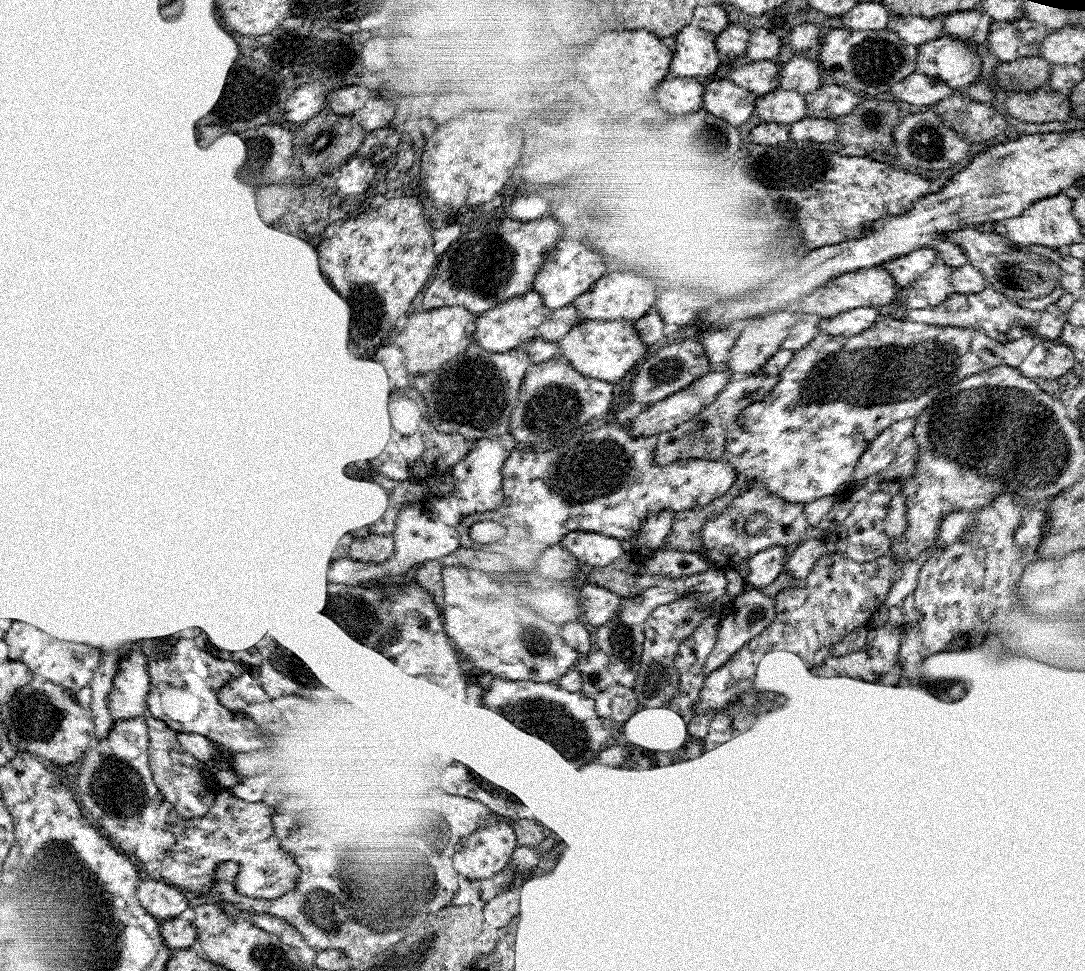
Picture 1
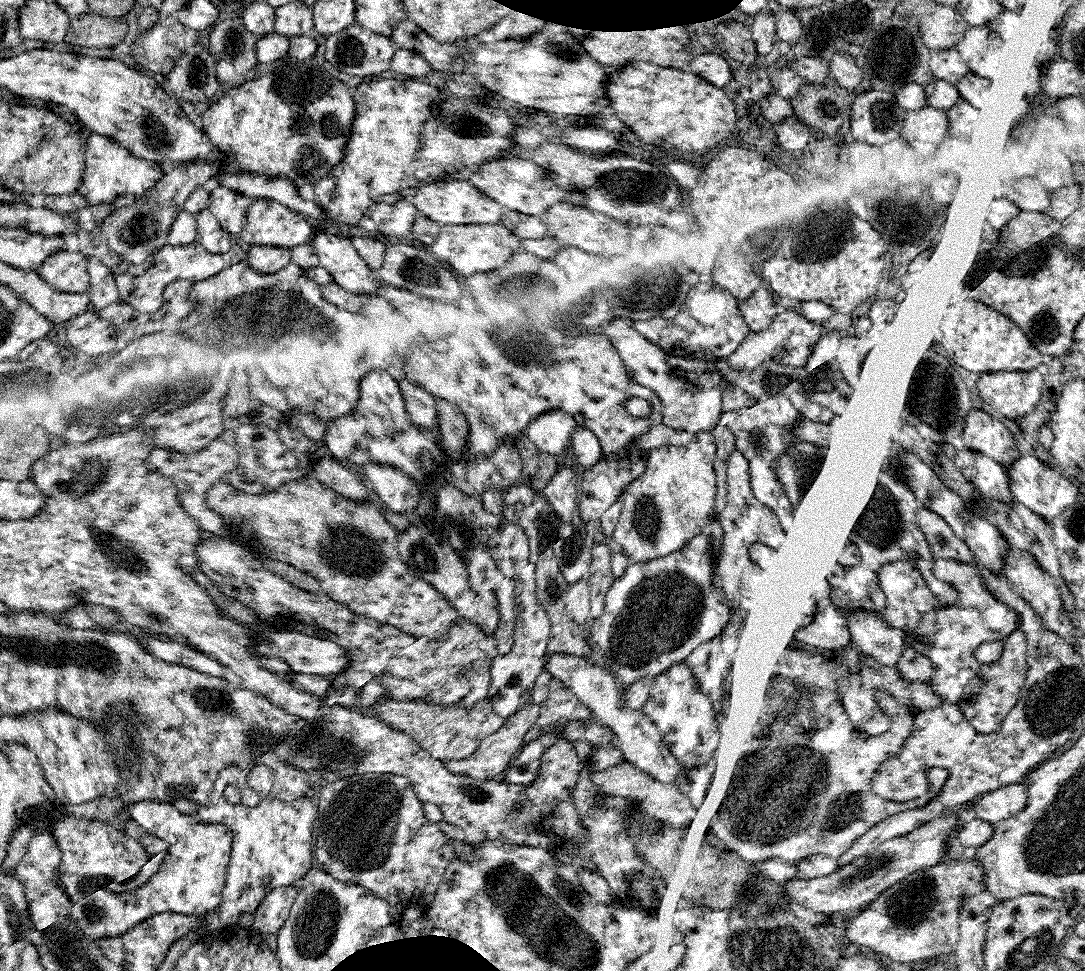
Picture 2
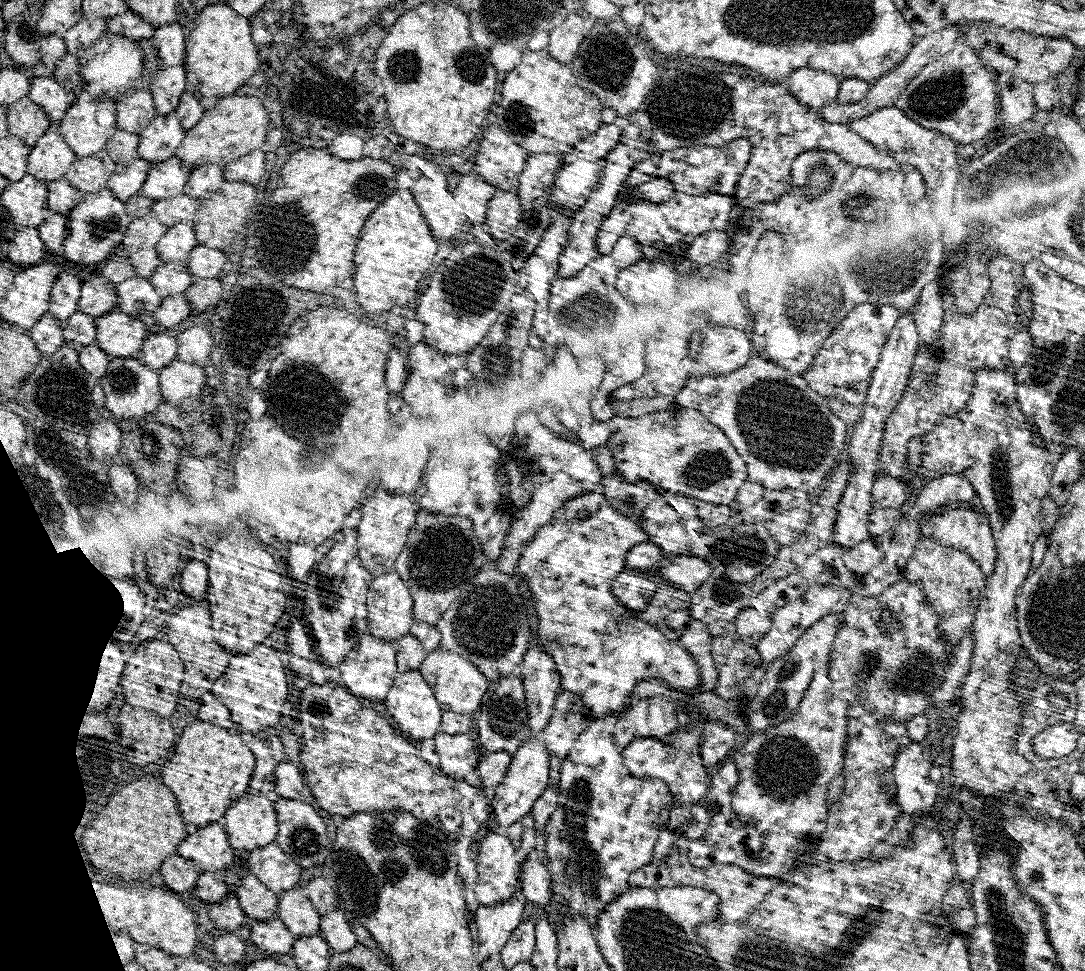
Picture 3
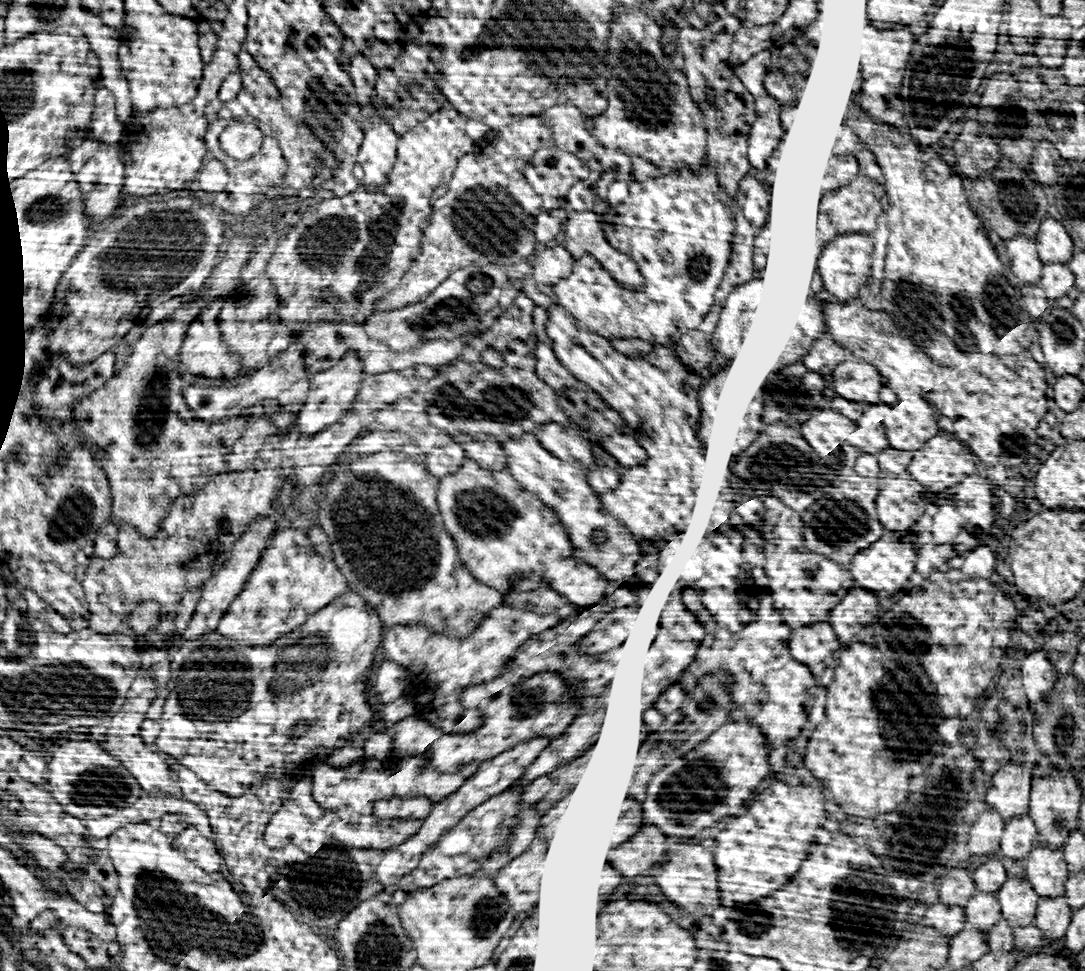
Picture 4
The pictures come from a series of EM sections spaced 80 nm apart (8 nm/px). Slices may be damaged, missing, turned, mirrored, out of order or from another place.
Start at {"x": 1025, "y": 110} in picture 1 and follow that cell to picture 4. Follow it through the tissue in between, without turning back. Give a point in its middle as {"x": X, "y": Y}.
{"x": 1024, "y": 15}

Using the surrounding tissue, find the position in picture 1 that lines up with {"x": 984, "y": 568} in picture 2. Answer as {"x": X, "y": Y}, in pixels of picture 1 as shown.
{"x": 181, "y": 658}

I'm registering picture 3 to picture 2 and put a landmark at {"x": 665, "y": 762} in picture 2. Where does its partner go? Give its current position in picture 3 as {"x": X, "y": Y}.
{"x": 894, "y": 348}

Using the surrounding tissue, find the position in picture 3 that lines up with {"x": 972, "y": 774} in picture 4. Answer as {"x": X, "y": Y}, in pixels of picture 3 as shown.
{"x": 225, "y": 381}

